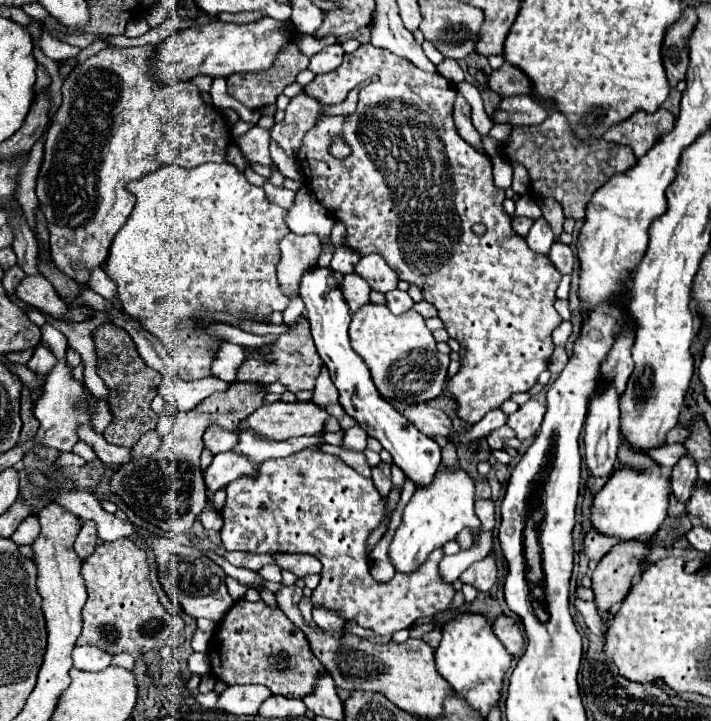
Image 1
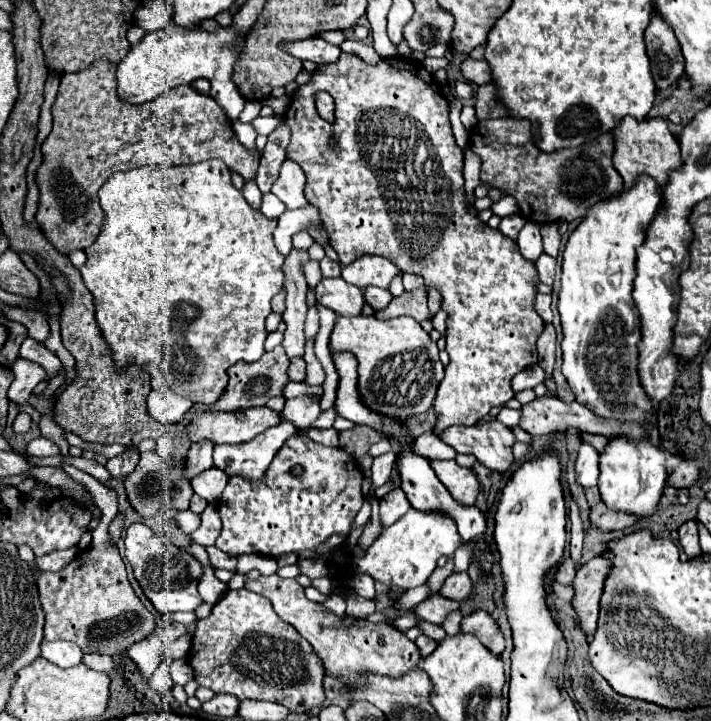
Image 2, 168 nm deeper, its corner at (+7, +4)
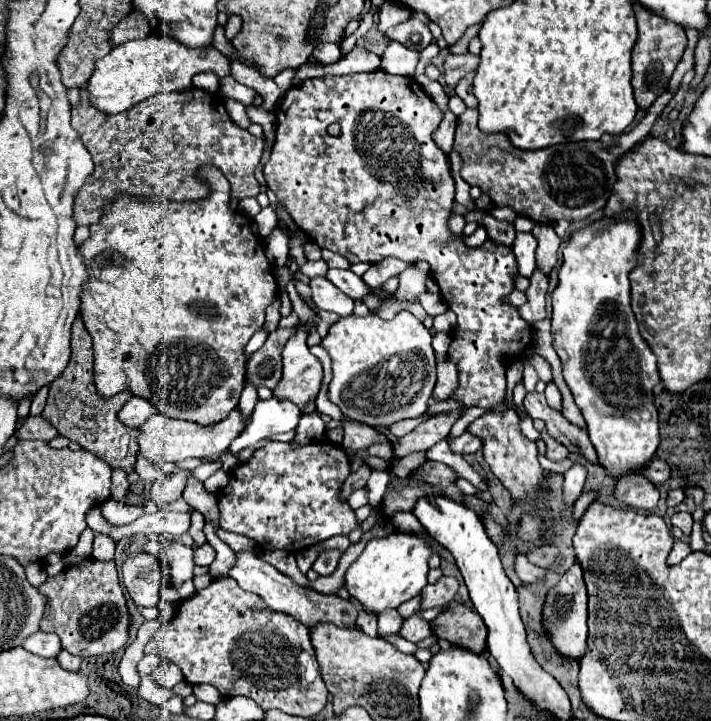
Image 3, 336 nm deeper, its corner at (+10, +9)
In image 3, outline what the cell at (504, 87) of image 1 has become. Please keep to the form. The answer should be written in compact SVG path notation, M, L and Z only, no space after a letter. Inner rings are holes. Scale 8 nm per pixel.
M462 53L462 55L448 55L444 61L444 83L448 87L456 87L458 81L474 71L480 63L480 57L474 53Z

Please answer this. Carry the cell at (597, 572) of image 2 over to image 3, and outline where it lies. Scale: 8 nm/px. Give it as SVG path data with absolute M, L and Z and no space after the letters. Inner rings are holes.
M574 563L558 581L554 589L548 591L548 599L544 605L544 627L552 635L552 643L564 657L574 657L580 659L586 651L586 637L588 637L588 593L586 593L586 583L582 577L582 567Z

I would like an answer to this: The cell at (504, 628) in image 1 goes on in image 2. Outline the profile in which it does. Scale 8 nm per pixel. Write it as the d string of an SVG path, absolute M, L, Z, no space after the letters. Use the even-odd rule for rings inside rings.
M477 610L469 616L465 616L461 620L461 632L467 632L467 634L473 634L475 638L479 638L479 642L495 656L499 656L505 648L505 640L503 640L503 634L501 634L497 622L485 610Z

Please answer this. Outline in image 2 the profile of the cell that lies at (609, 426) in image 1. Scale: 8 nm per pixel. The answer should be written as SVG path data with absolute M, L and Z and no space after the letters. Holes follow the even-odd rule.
M581 444L579 456L575 460L575 474L577 474L577 484L581 484L583 488L597 486L597 478L599 478L599 452L593 446Z

